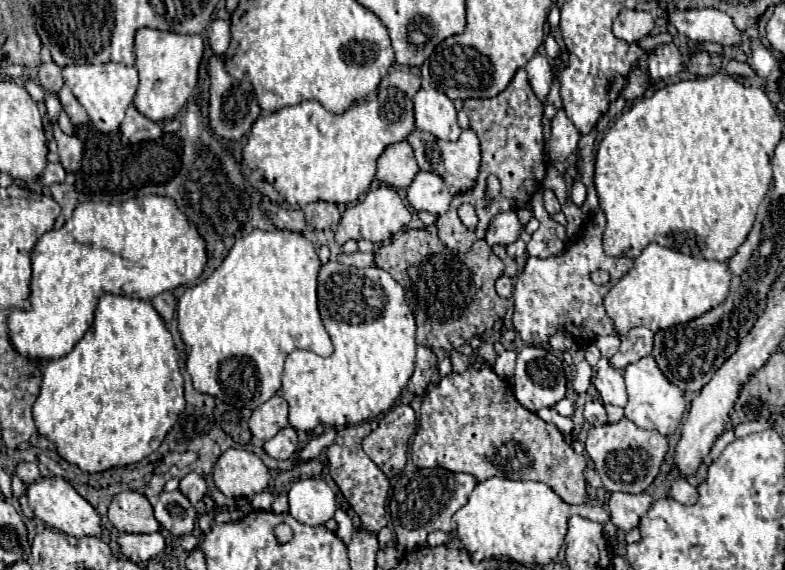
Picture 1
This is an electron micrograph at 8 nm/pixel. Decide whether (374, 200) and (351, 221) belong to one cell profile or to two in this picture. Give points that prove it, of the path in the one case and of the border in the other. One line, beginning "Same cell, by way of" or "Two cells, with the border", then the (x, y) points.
Same cell, by way of (354, 216)

